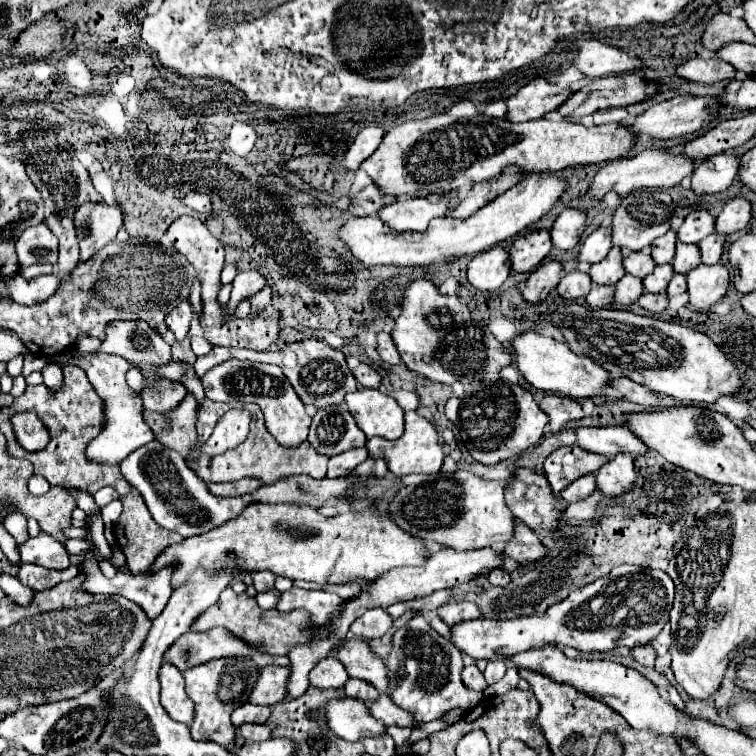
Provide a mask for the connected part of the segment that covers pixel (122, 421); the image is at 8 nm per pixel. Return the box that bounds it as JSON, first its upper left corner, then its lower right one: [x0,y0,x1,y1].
[58,354,154,464]

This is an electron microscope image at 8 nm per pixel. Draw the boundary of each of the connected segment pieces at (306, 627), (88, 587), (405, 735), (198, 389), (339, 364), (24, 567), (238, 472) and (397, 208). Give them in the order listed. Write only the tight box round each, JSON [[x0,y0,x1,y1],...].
[[192,588,318,654],[82,530,178,620],[386,726,414,748],[180,362,205,403],[252,338,358,408],[16,562,80,590],[188,404,326,484],[378,196,452,232]]

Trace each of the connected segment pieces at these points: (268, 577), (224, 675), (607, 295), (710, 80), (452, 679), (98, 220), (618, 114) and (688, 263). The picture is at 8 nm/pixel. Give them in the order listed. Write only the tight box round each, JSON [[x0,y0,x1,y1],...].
[[250,570,274,592],[184,658,260,752],[586,284,614,308],[676,58,738,84],[386,612,484,724],[74,202,122,262],[592,108,628,126],[674,244,700,274]]

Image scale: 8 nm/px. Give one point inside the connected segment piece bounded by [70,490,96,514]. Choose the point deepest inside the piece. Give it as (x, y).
(85, 501)

